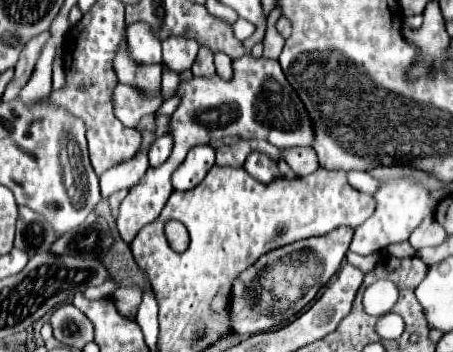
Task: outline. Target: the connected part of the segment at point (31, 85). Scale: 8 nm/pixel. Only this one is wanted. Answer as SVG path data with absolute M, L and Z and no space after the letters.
M50 40L42 48L40 58L36 62L36 68L20 92L20 98L24 102L32 104L32 102L48 98L48 94L52 92L52 60L54 60L54 44Z

